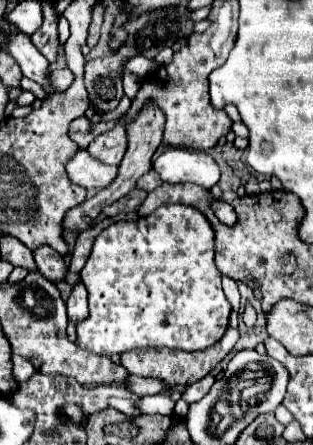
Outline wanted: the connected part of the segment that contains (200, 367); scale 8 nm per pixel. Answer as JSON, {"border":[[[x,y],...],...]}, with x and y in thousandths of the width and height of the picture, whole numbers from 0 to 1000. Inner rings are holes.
{"border":[[[725,737],[719,755],[693,773],[681,773],[674,782],[636,787],[636,791],[540,787],[540,782],[431,782],[431,787],[387,796],[387,822],[412,840],[444,840],[444,845],[476,845],[476,849],[514,854],[514,858],[527,858],[527,872],[591,867],[591,863],[604,867],[604,863],[642,854],[649,845],[661,845],[744,787],[757,764],[764,764],[764,737]]]}

